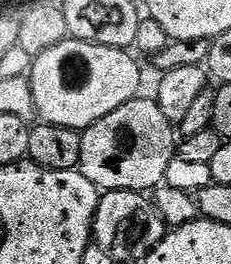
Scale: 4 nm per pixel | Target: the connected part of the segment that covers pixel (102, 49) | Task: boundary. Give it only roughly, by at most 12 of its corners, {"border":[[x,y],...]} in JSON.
{"border":[[61,38],[27,73],[37,116],[86,130],[138,95],[123,48]]}

